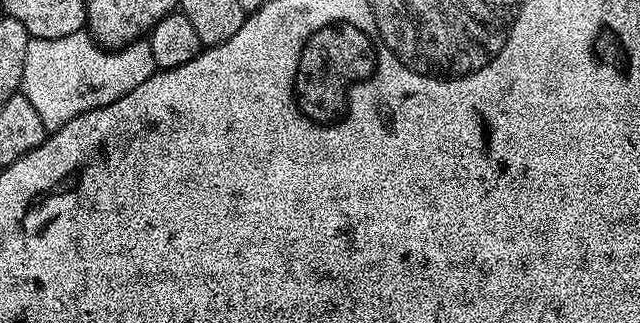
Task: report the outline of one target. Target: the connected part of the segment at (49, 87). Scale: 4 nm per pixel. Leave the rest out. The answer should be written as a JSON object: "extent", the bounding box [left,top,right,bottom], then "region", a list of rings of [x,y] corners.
{"extent":[21,31,156,133],"region":[[[86,31],[52,40],[31,38],[28,39],[25,50],[25,70],[23,71],[21,95],[29,98],[29,103],[37,109],[37,115],[41,118],[41,122],[45,122],[48,133],[53,133],[73,118],[77,118],[89,110],[97,110],[101,106],[109,106],[113,102],[117,102],[117,98],[125,98],[125,94],[129,94],[129,90],[137,90],[137,86],[141,86],[141,82],[148,80],[156,70],[151,42],[147,38],[137,39],[132,44],[114,50],[104,48]]]}

